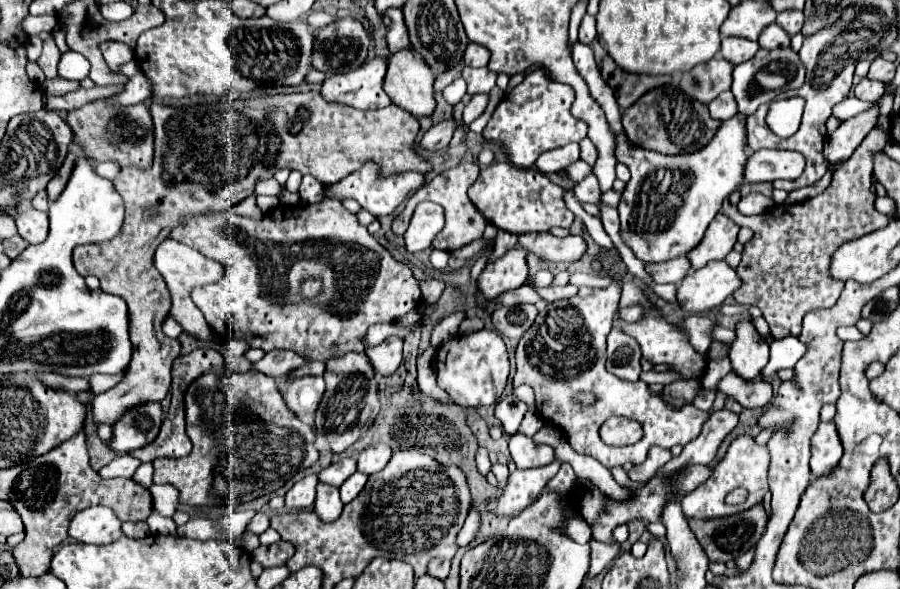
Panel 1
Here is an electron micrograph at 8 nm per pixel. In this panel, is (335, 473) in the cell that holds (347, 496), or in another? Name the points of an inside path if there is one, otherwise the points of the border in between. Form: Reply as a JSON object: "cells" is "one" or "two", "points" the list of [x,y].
{"cells":"two","points":[[340,487],[342,487],[342,484],[344,484],[344,482],[348,478],[350,478],[350,476],[352,476],[354,472],[357,471]]}

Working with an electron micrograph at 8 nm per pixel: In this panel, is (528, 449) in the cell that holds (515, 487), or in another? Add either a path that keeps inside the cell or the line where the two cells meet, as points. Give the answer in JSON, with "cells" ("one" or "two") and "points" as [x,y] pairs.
{"cells":"two","points":[[518,469],[544,467],[550,465],[552,462],[554,462],[554,460],[557,459]]}

